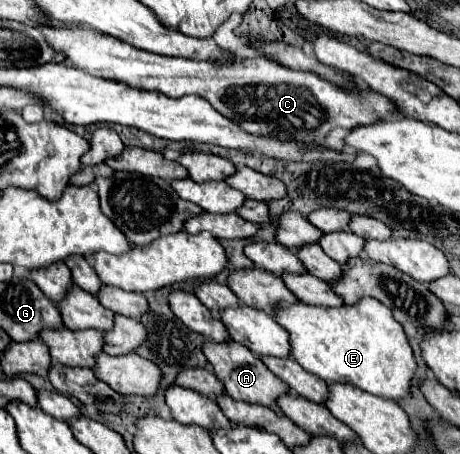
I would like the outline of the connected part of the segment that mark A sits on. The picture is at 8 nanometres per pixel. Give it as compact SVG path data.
M205 340L205 358L211 362L215 376L223 382L225 392L229 392L229 396L233 396L235 400L245 400L245 402L255 402L255 404L263 404L273 408L277 414L283 414L277 406L277 396L281 396L283 392L289 392L289 386L279 380L263 362L259 356L255 356L253 352L249 352L249 348L227 340L227 342L213 342L213 340Z

